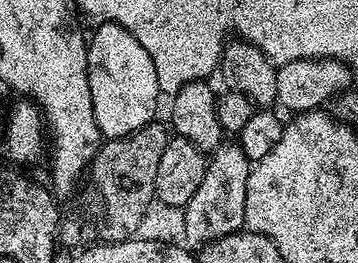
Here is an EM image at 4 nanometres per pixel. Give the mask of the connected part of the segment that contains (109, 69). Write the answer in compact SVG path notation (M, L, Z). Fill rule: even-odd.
M104 21L97 28L98 30L94 34L92 32L89 34L86 51L94 118L103 138L128 136L130 133L136 132L138 128L155 120L154 108L158 105L158 97L160 98L156 67L152 67L152 55L148 55L148 51L144 51L144 47L140 47L140 39L136 39L136 35L132 35L124 27L111 21Z

